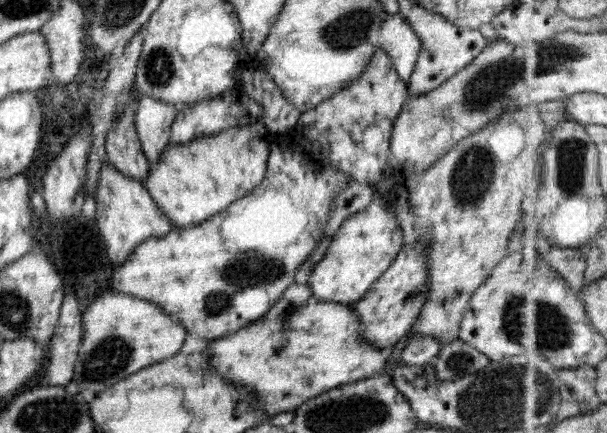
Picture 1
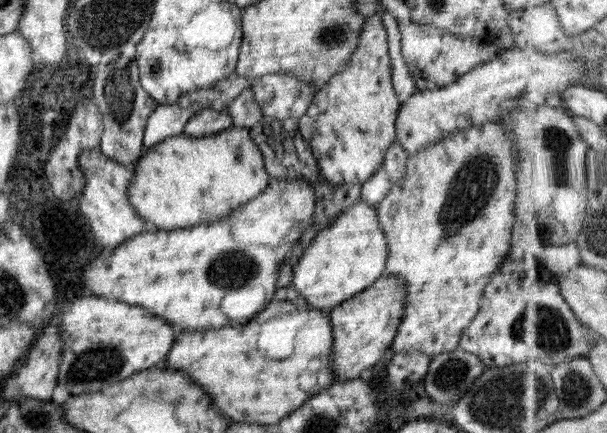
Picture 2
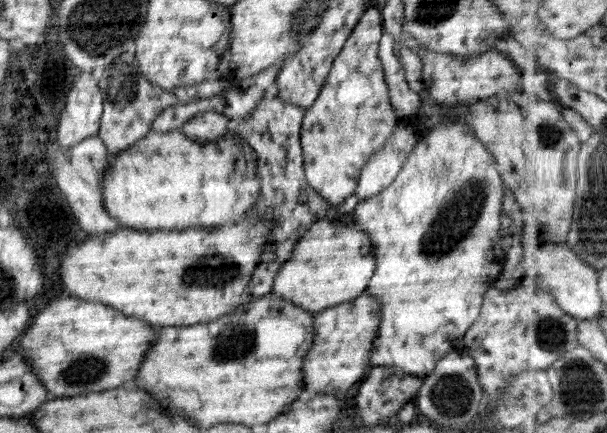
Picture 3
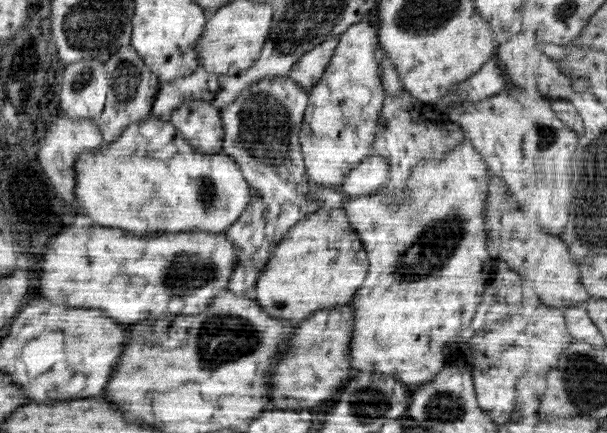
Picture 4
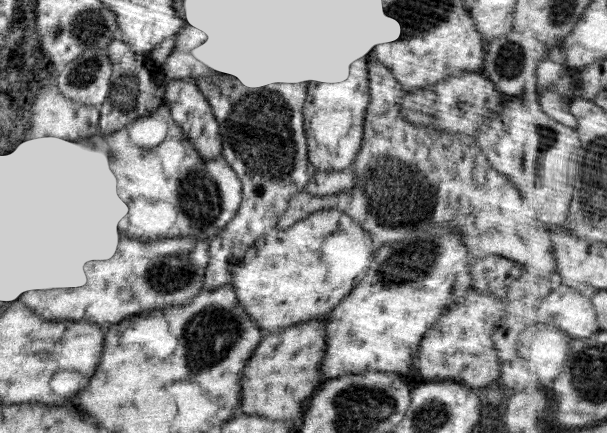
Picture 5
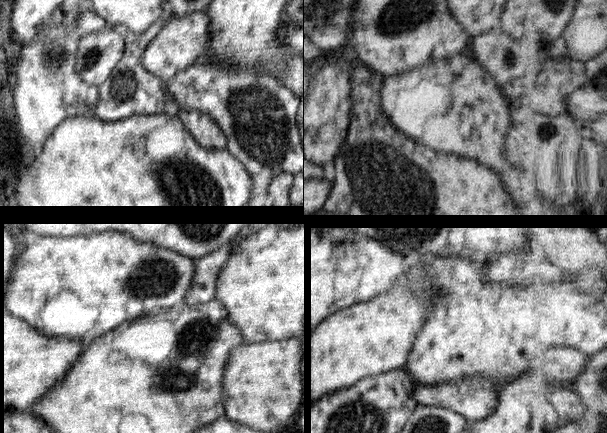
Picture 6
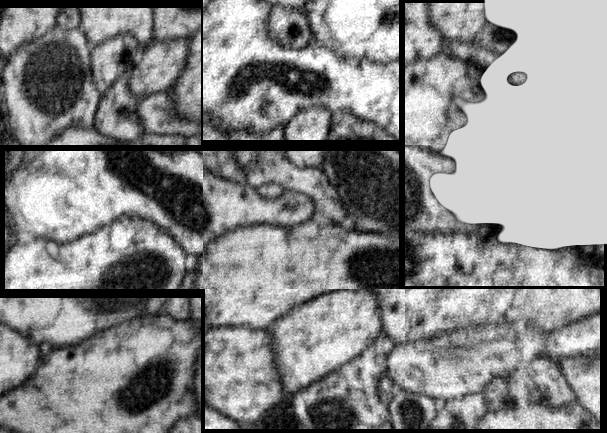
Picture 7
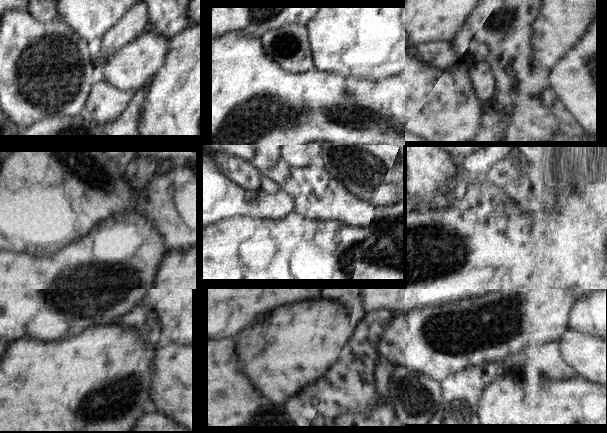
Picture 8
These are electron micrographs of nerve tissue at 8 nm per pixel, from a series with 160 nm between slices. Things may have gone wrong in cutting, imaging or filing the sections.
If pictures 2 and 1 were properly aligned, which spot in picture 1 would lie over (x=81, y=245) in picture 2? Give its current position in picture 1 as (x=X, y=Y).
(x=81, y=245)

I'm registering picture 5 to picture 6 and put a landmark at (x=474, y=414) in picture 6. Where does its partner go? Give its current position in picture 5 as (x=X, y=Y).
(x=467, y=403)

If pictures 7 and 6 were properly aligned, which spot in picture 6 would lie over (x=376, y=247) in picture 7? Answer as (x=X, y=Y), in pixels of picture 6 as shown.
(x=389, y=252)

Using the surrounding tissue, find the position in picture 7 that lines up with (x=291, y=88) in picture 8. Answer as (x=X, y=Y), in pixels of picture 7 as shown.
(x=281, y=65)

